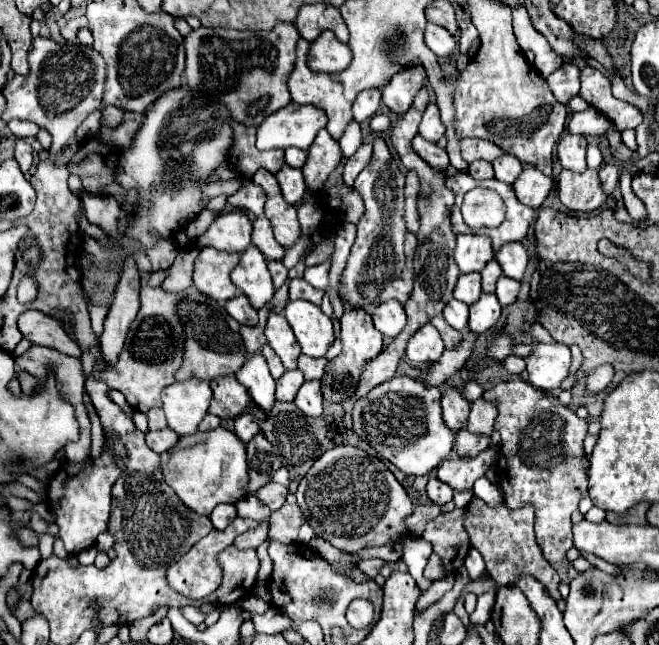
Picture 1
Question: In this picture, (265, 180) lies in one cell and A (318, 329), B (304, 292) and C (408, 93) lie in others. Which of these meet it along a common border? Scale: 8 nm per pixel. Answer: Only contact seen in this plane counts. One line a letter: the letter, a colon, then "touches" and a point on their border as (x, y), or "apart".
A: apart
B: apart
C: apart

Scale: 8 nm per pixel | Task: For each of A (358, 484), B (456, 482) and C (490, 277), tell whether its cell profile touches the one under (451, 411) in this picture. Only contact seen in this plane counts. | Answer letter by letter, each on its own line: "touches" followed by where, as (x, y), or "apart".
A: apart
B: apart
C: apart

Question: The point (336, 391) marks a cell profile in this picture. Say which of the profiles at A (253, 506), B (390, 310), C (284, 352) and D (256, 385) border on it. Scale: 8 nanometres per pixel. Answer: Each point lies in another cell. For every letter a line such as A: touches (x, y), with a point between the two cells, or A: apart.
A: apart
B: touches (374, 325)
C: apart
D: apart

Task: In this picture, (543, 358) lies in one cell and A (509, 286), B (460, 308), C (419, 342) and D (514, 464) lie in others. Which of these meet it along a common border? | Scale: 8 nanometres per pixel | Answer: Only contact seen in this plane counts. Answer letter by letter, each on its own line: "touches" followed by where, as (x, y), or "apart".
A: apart
B: apart
C: apart
D: touches (537, 387)

